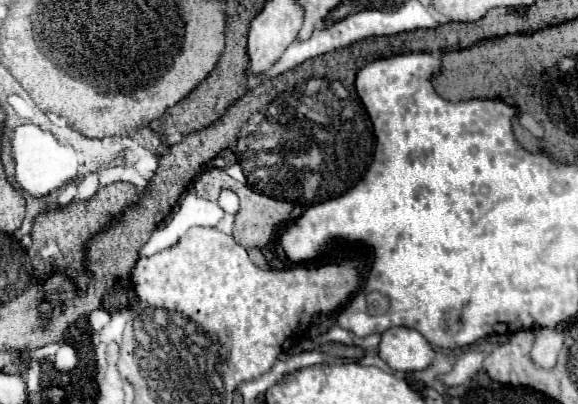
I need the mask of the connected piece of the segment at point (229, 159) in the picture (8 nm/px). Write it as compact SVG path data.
M223 150L223 152L219 152L217 158L211 160L207 166L209 166L209 168L211 168L211 166L213 166L213 168L223 168L223 170L225 170L227 166L233 166L235 162L237 162L235 154L233 154L231 150Z

